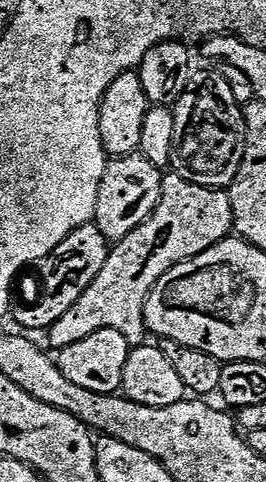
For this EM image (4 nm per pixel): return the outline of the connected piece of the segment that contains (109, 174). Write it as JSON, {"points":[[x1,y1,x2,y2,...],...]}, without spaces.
{"points":[[136,151,128,157,117,157,108,160,105,171,101,175,101,187,97,191,97,207,94,224,105,235,109,243,125,239,141,223,151,218,152,211,161,199,161,183,164,174]]}

